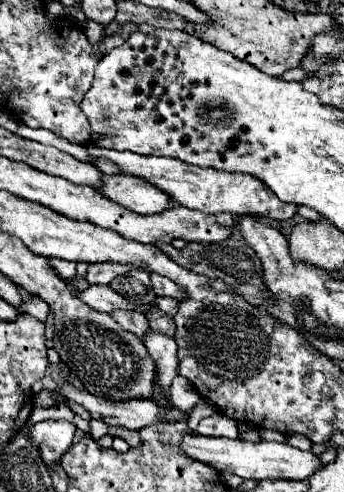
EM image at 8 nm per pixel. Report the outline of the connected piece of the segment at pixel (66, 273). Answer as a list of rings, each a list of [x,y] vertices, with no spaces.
[[[48,259],[50,261],[50,267],[56,271],[56,275],[58,277],[62,277],[62,279],[72,279],[74,275],[76,275],[76,263],[72,263],[72,261],[66,261],[66,259]]]

